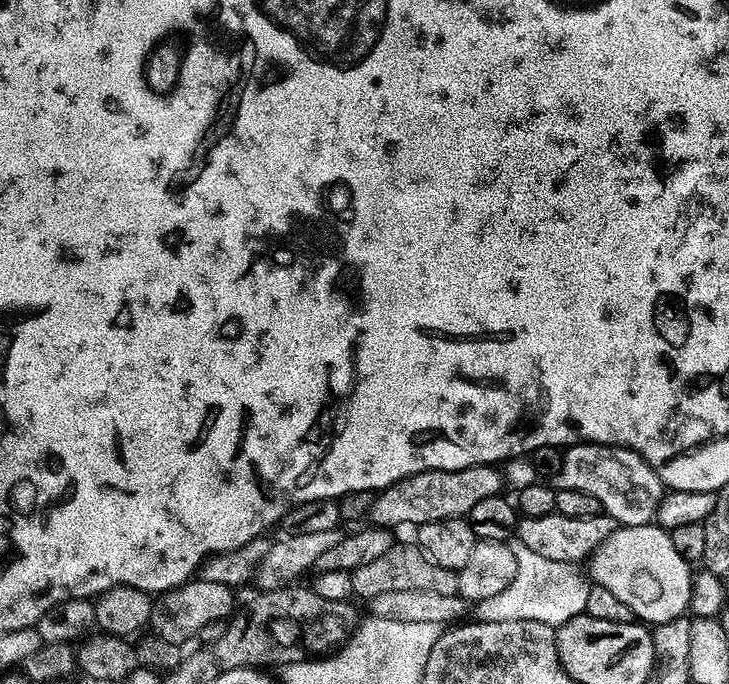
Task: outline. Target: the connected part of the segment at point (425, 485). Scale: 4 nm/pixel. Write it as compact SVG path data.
M475 464L458 470L426 470L379 489L367 505L367 519L376 526L438 522L446 518L464 518L482 498L501 495L502 472L491 464Z

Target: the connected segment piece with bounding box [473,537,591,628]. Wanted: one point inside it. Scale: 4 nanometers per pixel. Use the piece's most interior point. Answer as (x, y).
(558, 593)

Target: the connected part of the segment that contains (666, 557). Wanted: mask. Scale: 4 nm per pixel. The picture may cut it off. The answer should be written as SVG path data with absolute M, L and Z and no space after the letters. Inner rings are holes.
M655 523L642 526L617 526L608 538L596 547L590 557L592 584L606 586L634 610L636 620L648 626L670 622L688 612L692 577L689 561L674 550L671 535Z

